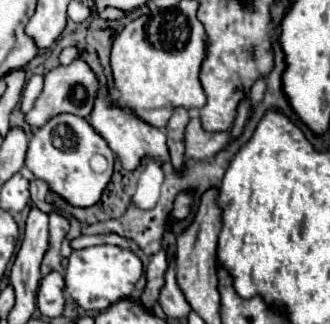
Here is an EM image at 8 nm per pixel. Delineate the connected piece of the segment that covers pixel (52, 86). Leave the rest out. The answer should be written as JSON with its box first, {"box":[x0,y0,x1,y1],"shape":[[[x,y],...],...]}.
{"box":[26,62,96,128],"shape":[[[72,62],[68,66],[58,66],[54,70],[50,70],[46,74],[46,82],[44,82],[44,90],[42,94],[36,98],[34,102],[34,108],[26,114],[26,122],[30,124],[30,128],[40,128],[44,126],[52,116],[58,116],[58,114],[76,114],[76,116],[82,116],[86,118],[90,112],[92,112],[92,104],[94,104],[94,98],[96,98],[96,76],[92,74],[90,66],[86,62]]]}

